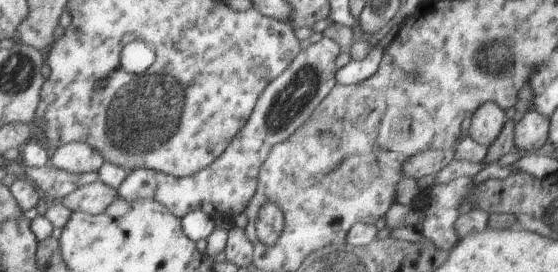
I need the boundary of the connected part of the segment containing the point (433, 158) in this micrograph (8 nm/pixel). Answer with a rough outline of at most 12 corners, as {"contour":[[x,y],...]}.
{"contour":[[429,148],[402,165],[408,177],[438,173],[454,159],[451,149]]}

